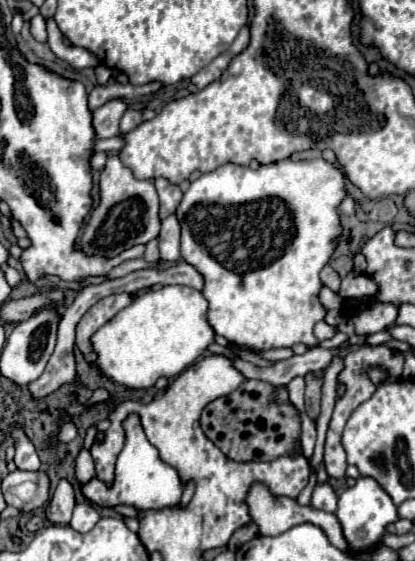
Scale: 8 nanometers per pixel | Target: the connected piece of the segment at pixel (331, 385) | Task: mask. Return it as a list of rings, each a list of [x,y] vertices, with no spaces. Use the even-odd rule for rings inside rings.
[[[339,356],[333,358],[329,370],[325,372],[323,376],[323,386],[321,386],[321,412],[315,420],[317,424],[317,444],[315,444],[315,454],[311,458],[311,468],[313,470],[319,470],[319,464],[321,464],[321,456],[323,456],[323,446],[325,446],[325,436],[327,436],[327,428],[329,428],[329,420],[331,420],[331,414],[333,414],[333,406],[335,406],[335,400],[337,400],[337,376],[339,372],[345,368],[343,360]]]

